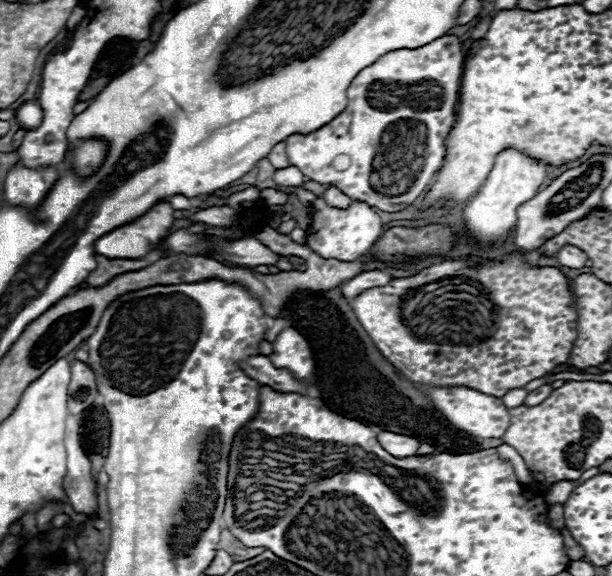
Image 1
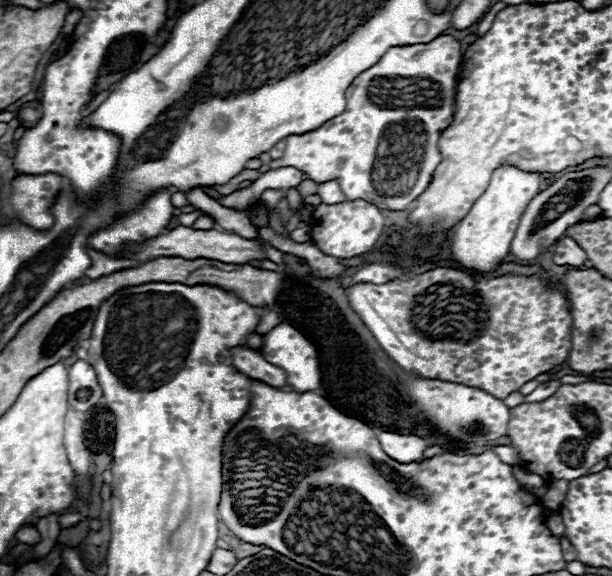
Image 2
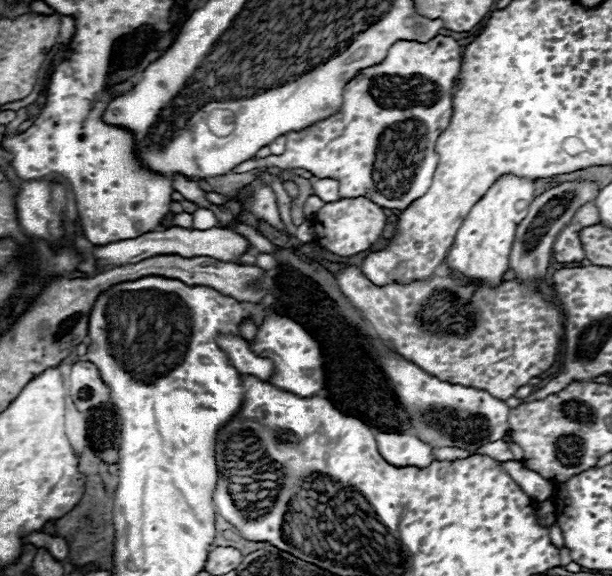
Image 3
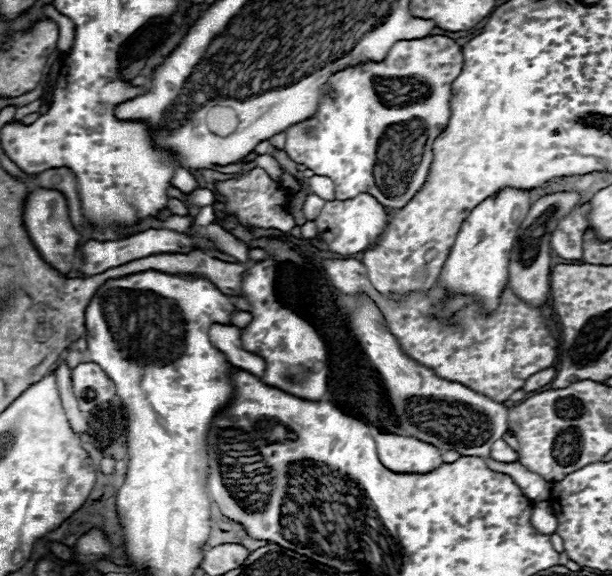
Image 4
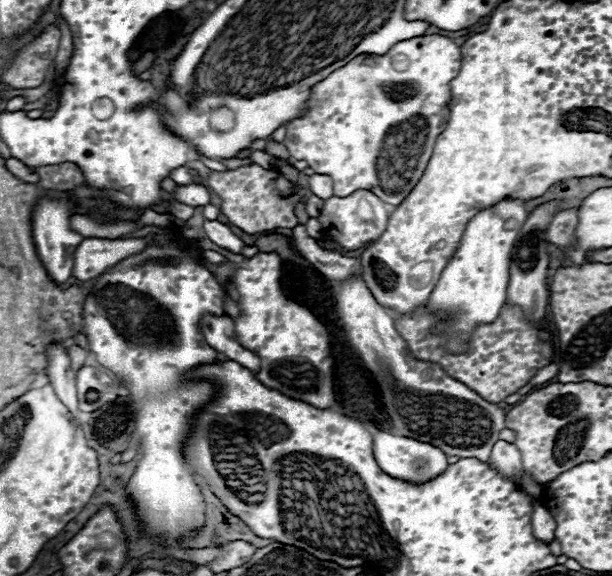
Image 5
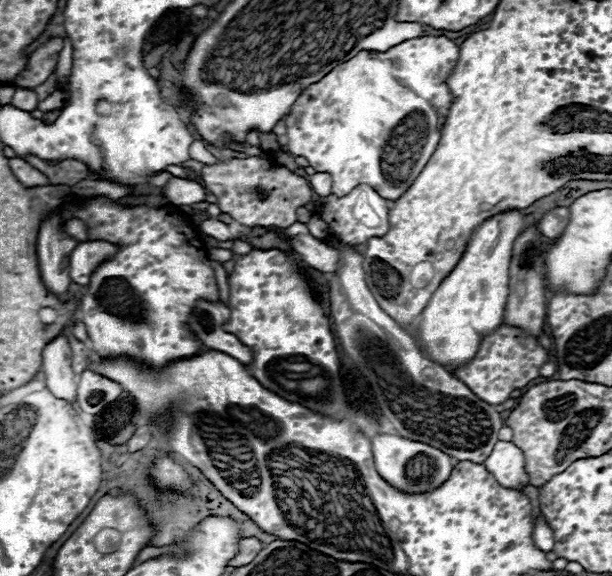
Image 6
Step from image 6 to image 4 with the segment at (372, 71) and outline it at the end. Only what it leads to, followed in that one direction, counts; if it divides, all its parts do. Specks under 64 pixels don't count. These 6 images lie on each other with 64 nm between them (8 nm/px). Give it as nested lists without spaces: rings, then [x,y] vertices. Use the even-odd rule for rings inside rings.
[[[426,36],[426,38],[418,38],[418,40],[400,40],[398,44],[394,44],[388,52],[388,56],[380,62],[366,62],[366,64],[358,64],[358,66],[348,66],[340,72],[336,72],[334,76],[330,76],[330,80],[326,84],[332,86],[332,90],[336,92],[336,98],[324,96],[318,104],[318,110],[312,118],[294,124],[286,130],[286,154],[296,162],[296,164],[304,164],[306,168],[310,168],[314,174],[318,176],[328,176],[334,180],[336,186],[336,198],[338,200],[346,200],[350,196],[356,196],[358,192],[370,192],[382,206],[386,208],[402,208],[424,184],[430,164],[432,164],[432,144],[436,140],[436,136],[446,128],[448,120],[450,120],[450,96],[452,96],[452,82],[454,78],[460,74],[462,70],[462,48],[450,40],[448,36]]]

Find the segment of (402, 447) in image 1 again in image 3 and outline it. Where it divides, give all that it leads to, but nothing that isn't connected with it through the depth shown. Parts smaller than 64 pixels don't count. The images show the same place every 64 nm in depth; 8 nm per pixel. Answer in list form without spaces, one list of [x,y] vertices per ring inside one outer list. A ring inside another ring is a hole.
[[[378,432],[376,442],[378,442],[380,456],[388,464],[398,468],[404,468],[404,466],[426,468],[436,460],[436,456],[432,454],[432,448],[426,442],[418,440],[416,436]]]

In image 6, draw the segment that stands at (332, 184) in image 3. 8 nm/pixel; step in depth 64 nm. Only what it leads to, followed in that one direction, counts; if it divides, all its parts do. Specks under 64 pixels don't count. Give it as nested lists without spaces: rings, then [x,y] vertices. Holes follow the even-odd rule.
[[[316,172],[314,176],[310,176],[310,186],[318,196],[332,194],[332,178],[326,172]]]

